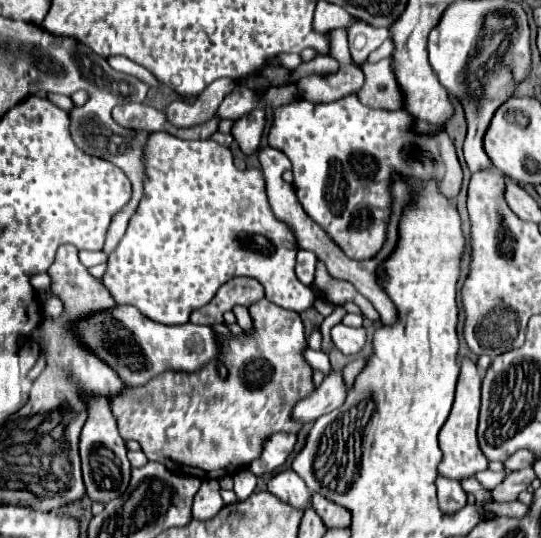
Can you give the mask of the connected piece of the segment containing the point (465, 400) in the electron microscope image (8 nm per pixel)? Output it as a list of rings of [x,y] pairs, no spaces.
[[[464,358],[462,368],[460,368],[460,378],[456,386],[456,400],[452,406],[452,412],[448,420],[444,422],[440,434],[438,434],[438,444],[444,454],[442,462],[438,464],[438,474],[450,480],[466,480],[472,478],[476,472],[488,468],[488,460],[482,454],[478,440],[476,440],[476,426],[478,426],[478,410],[480,410],[480,374],[478,368],[472,360]]]

